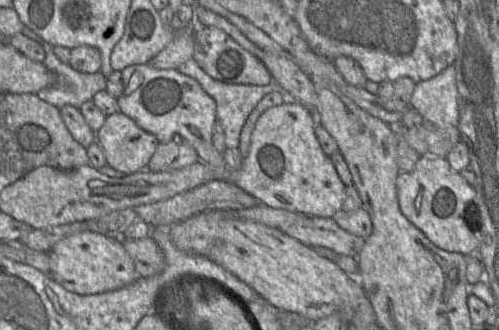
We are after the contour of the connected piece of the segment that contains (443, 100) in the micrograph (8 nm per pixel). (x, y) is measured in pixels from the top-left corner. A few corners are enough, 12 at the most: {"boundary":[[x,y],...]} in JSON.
{"boundary":[[454,64],[416,83],[409,106],[434,126],[457,126]]}

